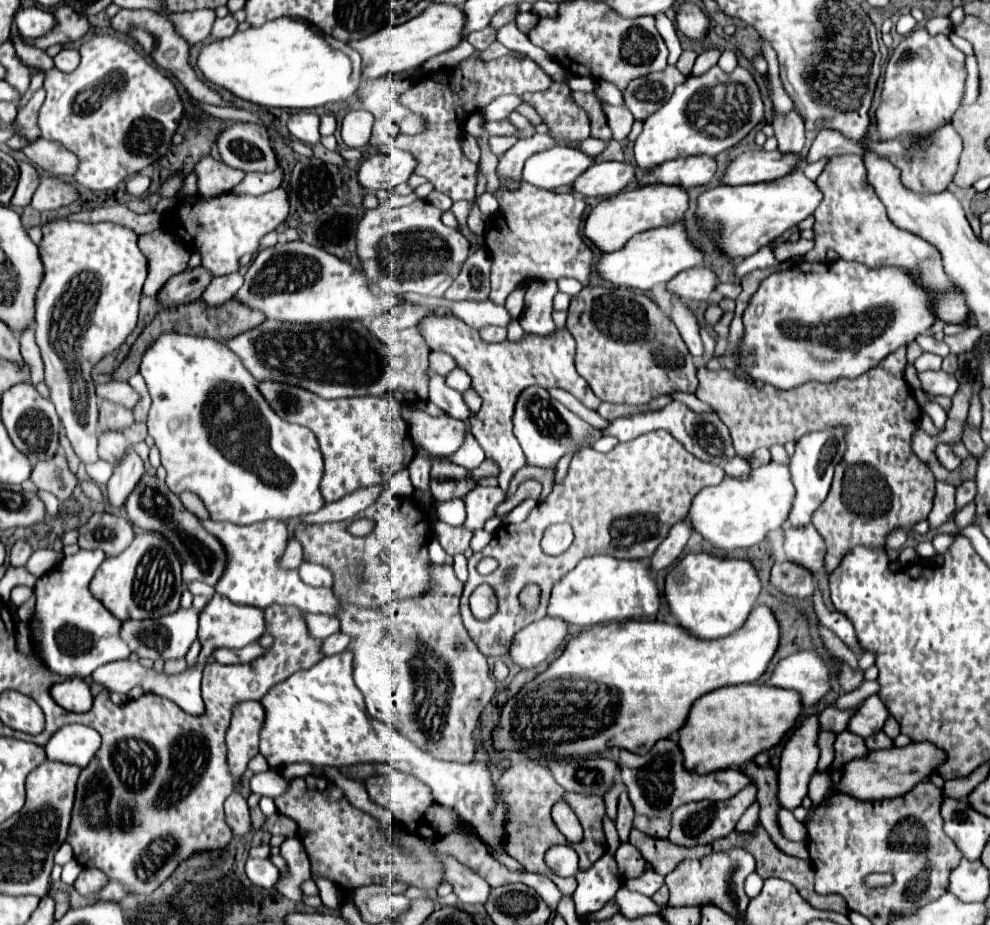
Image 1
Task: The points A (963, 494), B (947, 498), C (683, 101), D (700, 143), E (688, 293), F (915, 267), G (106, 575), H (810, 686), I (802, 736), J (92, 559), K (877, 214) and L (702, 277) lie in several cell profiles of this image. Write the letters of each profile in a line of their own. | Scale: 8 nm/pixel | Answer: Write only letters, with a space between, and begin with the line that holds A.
A
B
C D
E L
F K
G
H
I
J

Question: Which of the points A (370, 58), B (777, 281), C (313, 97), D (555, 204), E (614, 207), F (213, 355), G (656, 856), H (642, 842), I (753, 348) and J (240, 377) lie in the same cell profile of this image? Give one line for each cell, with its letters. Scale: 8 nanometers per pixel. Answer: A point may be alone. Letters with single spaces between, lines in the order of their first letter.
A
B I
C
D
E
F J
G H

